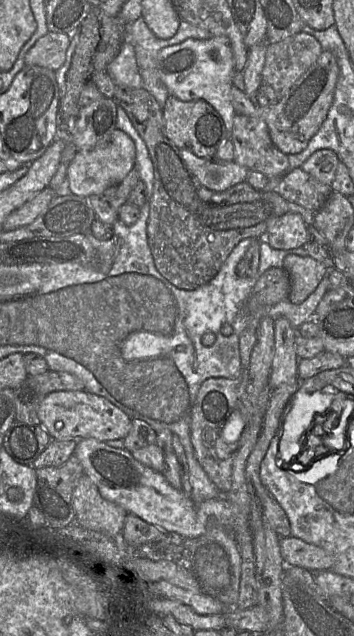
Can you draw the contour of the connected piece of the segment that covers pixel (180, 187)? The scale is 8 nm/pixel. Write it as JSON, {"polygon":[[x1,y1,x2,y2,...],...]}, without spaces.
{"polygon":[[108,72,98,74,93,84,125,110,146,144,153,165,148,245,158,272,177,288,194,290,208,283,240,241,264,239,272,221,286,213,298,213,308,226,314,226,314,212,284,199,276,190,256,190,246,181,222,192,207,189,191,172,180,149,166,136,163,109,151,93,143,87,120,85]]}

